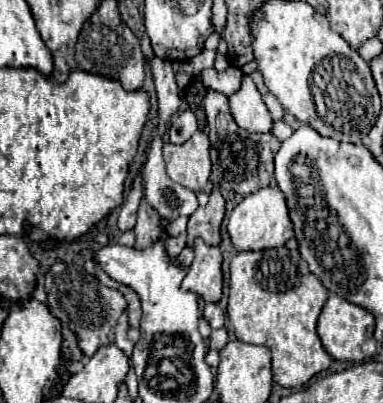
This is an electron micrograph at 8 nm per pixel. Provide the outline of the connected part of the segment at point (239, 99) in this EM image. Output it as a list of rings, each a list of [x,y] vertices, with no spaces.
[[[248,74],[242,76],[240,88],[228,96],[230,110],[236,124],[248,132],[270,132],[272,118],[262,102],[262,96]]]

